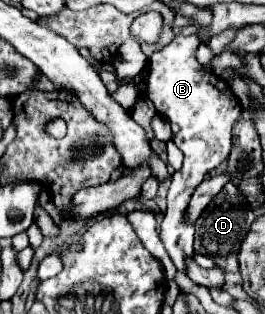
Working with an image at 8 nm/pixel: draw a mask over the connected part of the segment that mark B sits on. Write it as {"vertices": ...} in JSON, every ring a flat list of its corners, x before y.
{"vertices":[[179,35,161,51,155,51,149,57,147,97,155,103,159,115,163,115,169,123,177,123,181,127,181,131,173,137,173,143,181,149,185,159,181,171,175,171,175,175,171,177,171,187,167,193,167,211,161,223,161,241,179,271,183,271,185,259,193,257,195,229,193,223,185,221,187,201,191,199,191,193,203,181,203,177,227,159,233,145,231,127,241,113,241,105,231,93,229,85,217,79,215,73,205,71,205,67,197,61,199,43,201,41,195,39,195,35]]}

